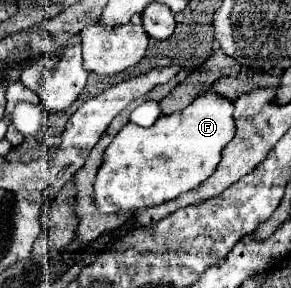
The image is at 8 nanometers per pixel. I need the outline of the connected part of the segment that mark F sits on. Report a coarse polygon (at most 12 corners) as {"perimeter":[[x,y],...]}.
{"perimeter":[[203,93],[105,149],[101,213],[161,205],[213,175],[233,101]]}

